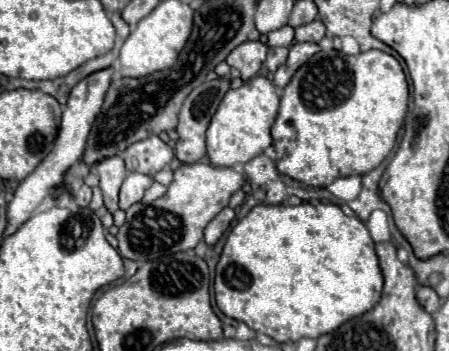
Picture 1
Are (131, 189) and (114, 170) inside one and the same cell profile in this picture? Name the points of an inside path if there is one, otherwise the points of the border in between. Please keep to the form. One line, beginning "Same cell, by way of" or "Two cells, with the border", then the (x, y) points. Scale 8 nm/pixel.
Two cells, with the border (119, 208), (118, 202), (120, 188), (122, 187), (122, 184), (124, 183), (124, 180), (126, 179), (126, 176), (129, 174), (129, 172)

